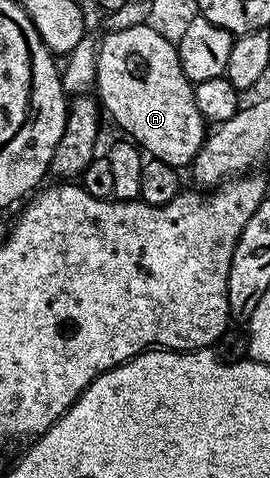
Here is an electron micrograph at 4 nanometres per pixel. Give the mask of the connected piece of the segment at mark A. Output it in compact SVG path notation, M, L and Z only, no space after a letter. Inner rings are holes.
M146 22L132 28L109 30L105 35L105 39L99 40L94 91L107 118L109 115L128 134L125 136L135 140L151 158L166 161L166 165L177 169L187 168L192 158L202 149L206 138L206 124L202 113L198 113L198 105L192 92L194 84L182 69L176 44L156 33Z

